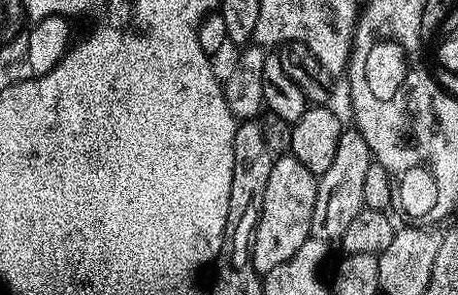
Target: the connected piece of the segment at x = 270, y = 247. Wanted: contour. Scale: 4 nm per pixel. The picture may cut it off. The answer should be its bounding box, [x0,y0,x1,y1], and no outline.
[252,154,317,273]

